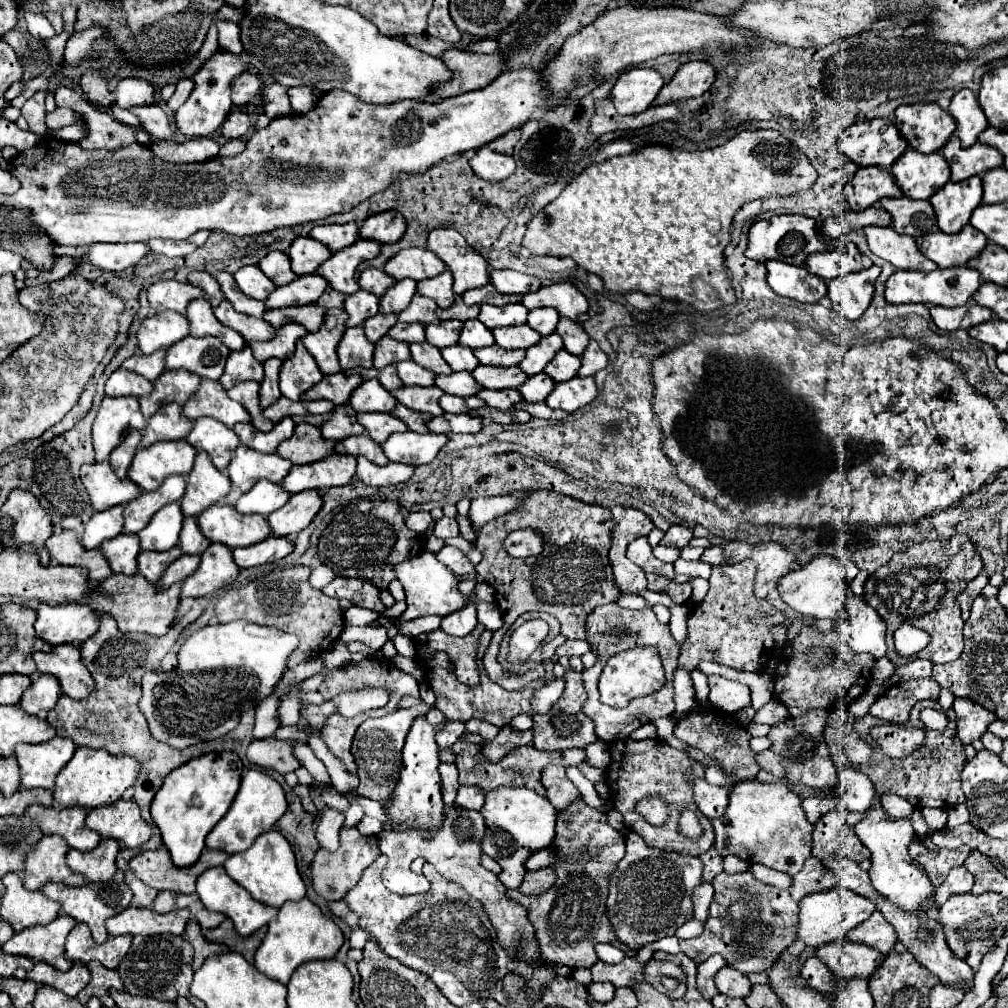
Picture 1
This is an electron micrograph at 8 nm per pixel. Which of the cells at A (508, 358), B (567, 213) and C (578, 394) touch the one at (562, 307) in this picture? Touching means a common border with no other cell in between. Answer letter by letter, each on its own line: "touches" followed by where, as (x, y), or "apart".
A: apart
B: apart
C: apart

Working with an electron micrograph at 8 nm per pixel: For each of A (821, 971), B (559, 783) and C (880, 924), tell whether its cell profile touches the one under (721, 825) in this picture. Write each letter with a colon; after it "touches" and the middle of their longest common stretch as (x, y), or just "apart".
A: apart
B: apart
C: apart

